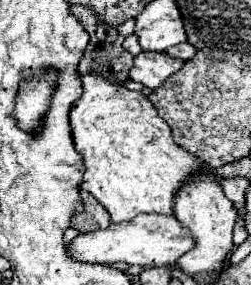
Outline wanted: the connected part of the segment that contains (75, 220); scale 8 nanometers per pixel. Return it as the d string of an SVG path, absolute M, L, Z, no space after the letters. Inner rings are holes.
M80 191L80 199L84 205L82 213L74 213L72 217L72 227L76 227L80 233L88 233L88 231L96 231L96 229L104 229L110 225L110 215L106 213L106 209L102 209L102 205L88 195L86 191Z

